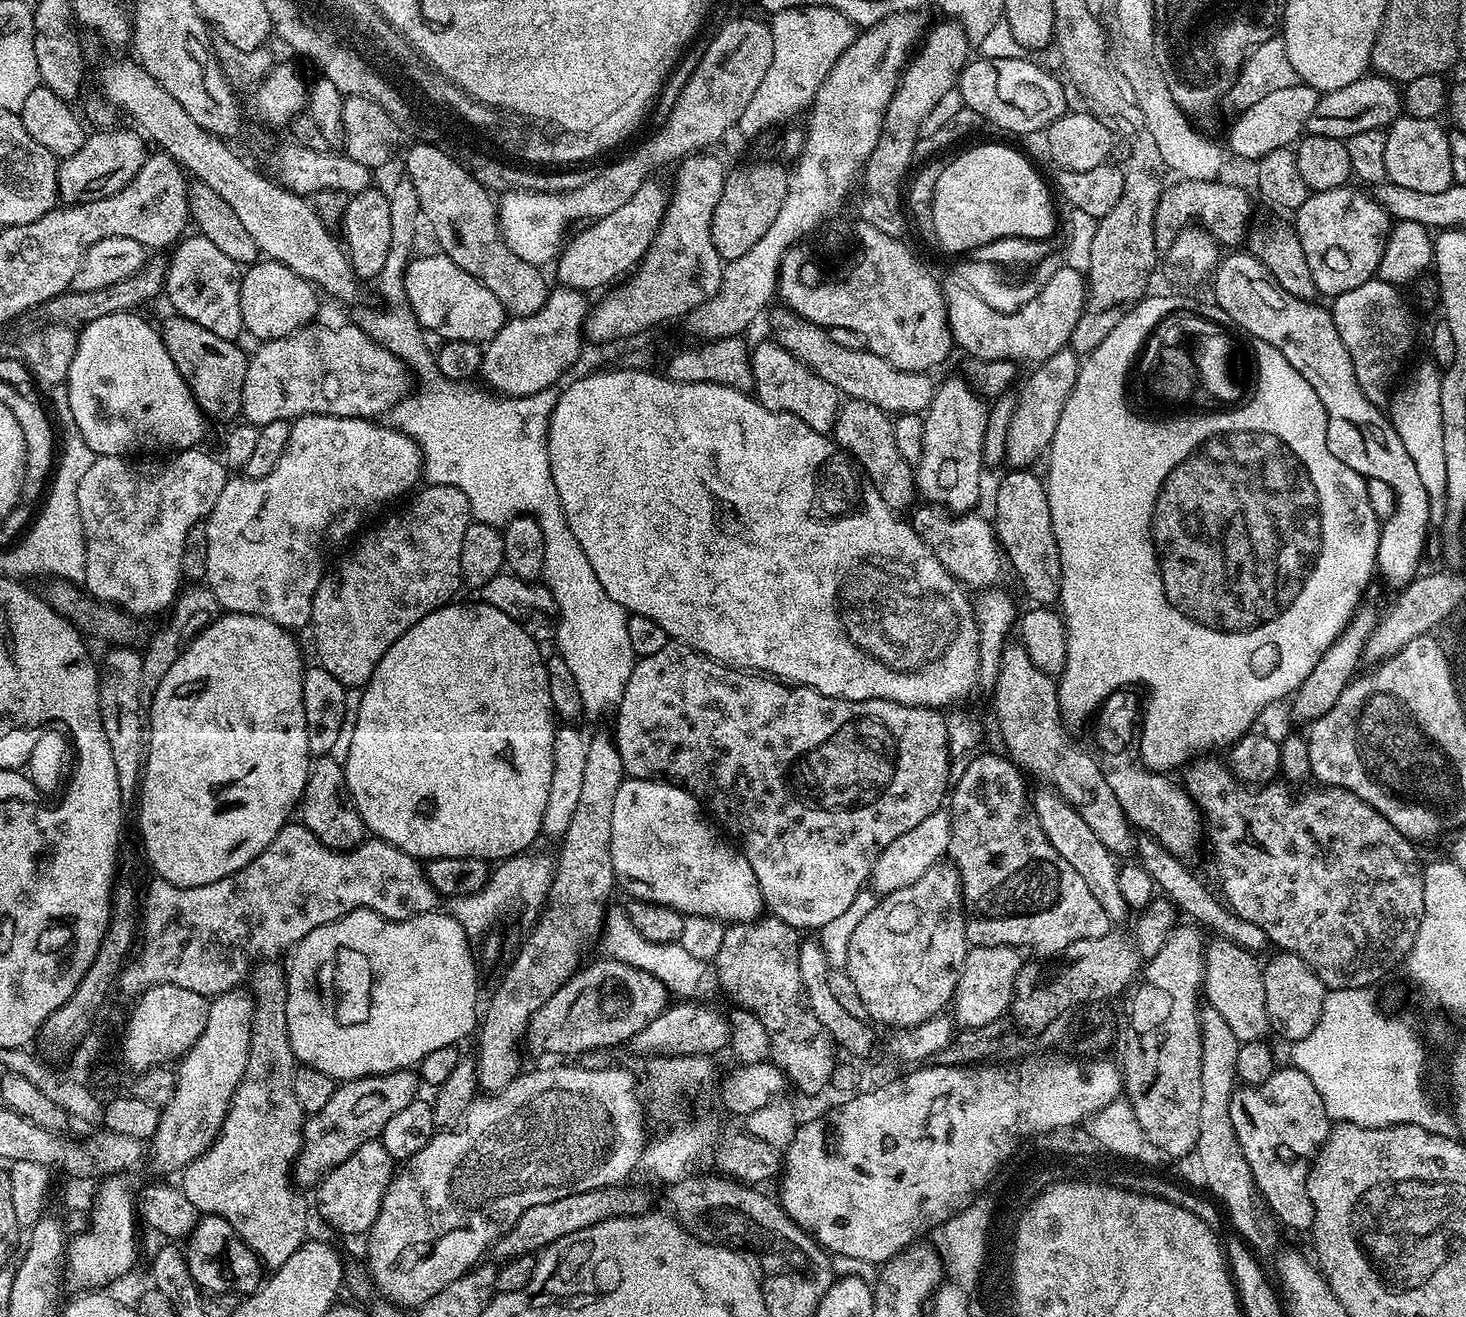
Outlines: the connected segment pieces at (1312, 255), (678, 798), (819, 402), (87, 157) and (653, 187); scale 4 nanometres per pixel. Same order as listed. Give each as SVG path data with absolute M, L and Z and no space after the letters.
M1345 186L1334 190L1322 190L1308 195L1306 202L1294 213L1294 227L1302 242L1302 254L1306 254L1306 263L1310 265L1310 274L1314 274L1314 286L1321 297L1335 298L1362 286L1362 282L1373 279L1379 273L1380 259L1386 250L1390 217L1379 200L1368 196L1359 187Z
M624 779L618 786L618 794L614 794L614 818L610 818L610 858L614 866L616 883L621 889L624 887L629 892L627 895L633 900L648 900L650 903L663 904L683 913L685 917L692 915L709 916L711 919L723 922L747 924L748 921L757 919L765 911L762 890L758 886L758 878L754 878L754 870L750 867L750 862L744 857L739 847L729 843L719 831L717 831L718 833L712 832L712 828L708 825L708 820L703 814L705 815L700 801L684 788L679 788L662 780Z
M767 338L750 352L752 361L752 383L754 395L766 410L794 414L802 418L806 426L828 434L835 429L836 416L840 412L842 397L840 392L826 378L822 378L808 364L804 364L790 350L786 350L775 339Z
M102 128L93 135L87 135L78 151L63 157L57 165L57 195L65 205L85 204L117 193L137 176L138 170L145 164L148 144L143 135L133 129L114 129Z
M655 178L645 180L642 186L638 186L630 202L618 206L614 214L606 214L600 220L593 220L587 226L581 227L584 229L561 247L554 264L556 276L560 279L557 281L563 287L577 288L580 292L592 294L595 288L607 289L613 282L631 273L648 253L648 247L652 245L664 211L668 208L669 199L667 187L663 188Z

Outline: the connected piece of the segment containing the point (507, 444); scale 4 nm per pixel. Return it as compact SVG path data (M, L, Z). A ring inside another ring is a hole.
M407 306L380 310L360 308L354 316L354 323L373 336L383 348L390 349L403 360L411 375L420 379L420 385L417 388L415 385L414 391L392 408L390 424L409 436L420 448L420 454L424 457L423 479L428 484L445 484L462 490L462 494L466 494L466 502L470 502L472 518L477 524L507 526L515 516L533 516L538 526L542 526L546 546L542 580L554 594L554 602L560 611L554 637L555 651L566 658L566 666L570 666L574 682L578 682L585 713L589 717L600 716L608 711L611 713L619 705L638 657L630 646L630 634L626 631L630 613L618 606L618 602L614 602L606 590L602 590L602 582L598 582L586 553L582 546L578 546L578 538L574 538L574 530L570 530L570 522L566 522L566 514L550 474L548 419L556 405L557 389L546 388L533 396L502 396L483 387L471 388L473 385L468 382L447 380L436 364L436 352L428 349L429 337Z

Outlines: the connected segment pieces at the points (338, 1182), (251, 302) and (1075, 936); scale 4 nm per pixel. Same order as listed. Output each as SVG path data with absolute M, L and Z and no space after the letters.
M379 1139L368 1140L362 1146L358 1146L358 1150L354 1150L354 1154L350 1154L350 1158L346 1158L346 1162L334 1166L334 1170L325 1174L324 1179L320 1181L315 1189L315 1192L317 1191L316 1204L314 1200L315 1211L316 1208L320 1211L321 1218L334 1231L341 1232L344 1236L363 1237L372 1229L378 1214L382 1210L382 1200L390 1186L393 1175L394 1161L390 1158L390 1154L386 1154L386 1150L381 1146Z
M267 258L245 267L240 277L240 301L242 302L242 322L244 323L244 332L252 335L256 342L265 340L277 340L291 332L297 332L300 328L307 328L317 319L316 311L320 304L316 301L318 297L317 289L312 281L304 280L294 270L282 266L277 260Z
M984 752L981 756L975 756L973 755L967 761L969 764L965 766L964 773L957 780L955 777L954 787L950 792L952 825L950 826L950 844L946 855L947 859L955 865L960 874L960 887L964 902L964 925L966 926L969 945L982 948L1010 946L1017 950L1037 948L1042 955L1052 956L1055 952L1064 954L1067 948L1072 943L1078 942L1079 939L1102 938L1106 933L1113 931L1114 921L1108 917L1106 910L1102 910L1102 906L1098 903L1098 898L1094 898L1094 894L1090 894L1090 890L1086 887L1086 882L1082 882L1082 874L1078 874L1078 870L1074 870L1074 866L1070 866L1070 862L1066 862L1066 858L1062 858L1062 854L1058 854L1058 850L1054 850L1054 846L1050 846L1050 842L1038 822L1036 813L1032 811L1030 791L1028 792L1027 786L1024 785L1026 778L1021 769L1004 754L995 756L992 752Z

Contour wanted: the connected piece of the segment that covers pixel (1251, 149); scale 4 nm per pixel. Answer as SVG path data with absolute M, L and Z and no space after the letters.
M1298 82L1294 86L1286 86L1286 90L1274 90L1266 94L1266 98L1258 98L1258 102L1247 105L1244 113L1232 124L1232 133L1228 136L1228 144L1236 156L1255 162L1270 150L1278 150L1295 145L1307 126L1307 119L1314 114L1321 93L1310 85Z

